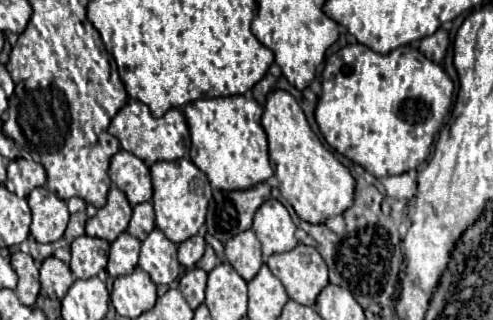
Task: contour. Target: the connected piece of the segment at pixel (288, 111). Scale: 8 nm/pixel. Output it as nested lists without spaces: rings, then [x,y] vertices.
[[[275,90],[267,96],[261,124],[267,132],[269,160],[273,164],[275,178],[279,180],[279,192],[301,220],[309,224],[325,224],[327,218],[345,214],[353,206],[357,194],[355,178],[351,176],[349,168],[323,146],[323,142],[311,130],[297,100],[289,92]]]

